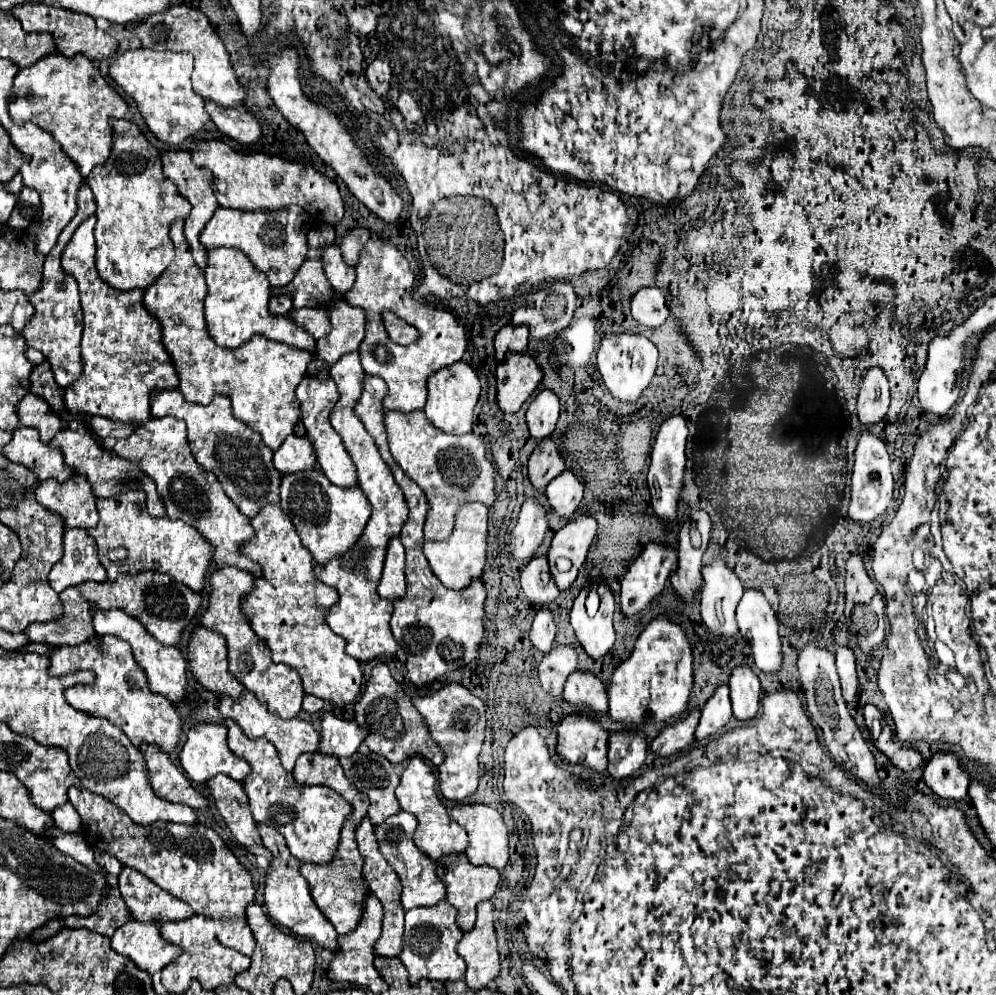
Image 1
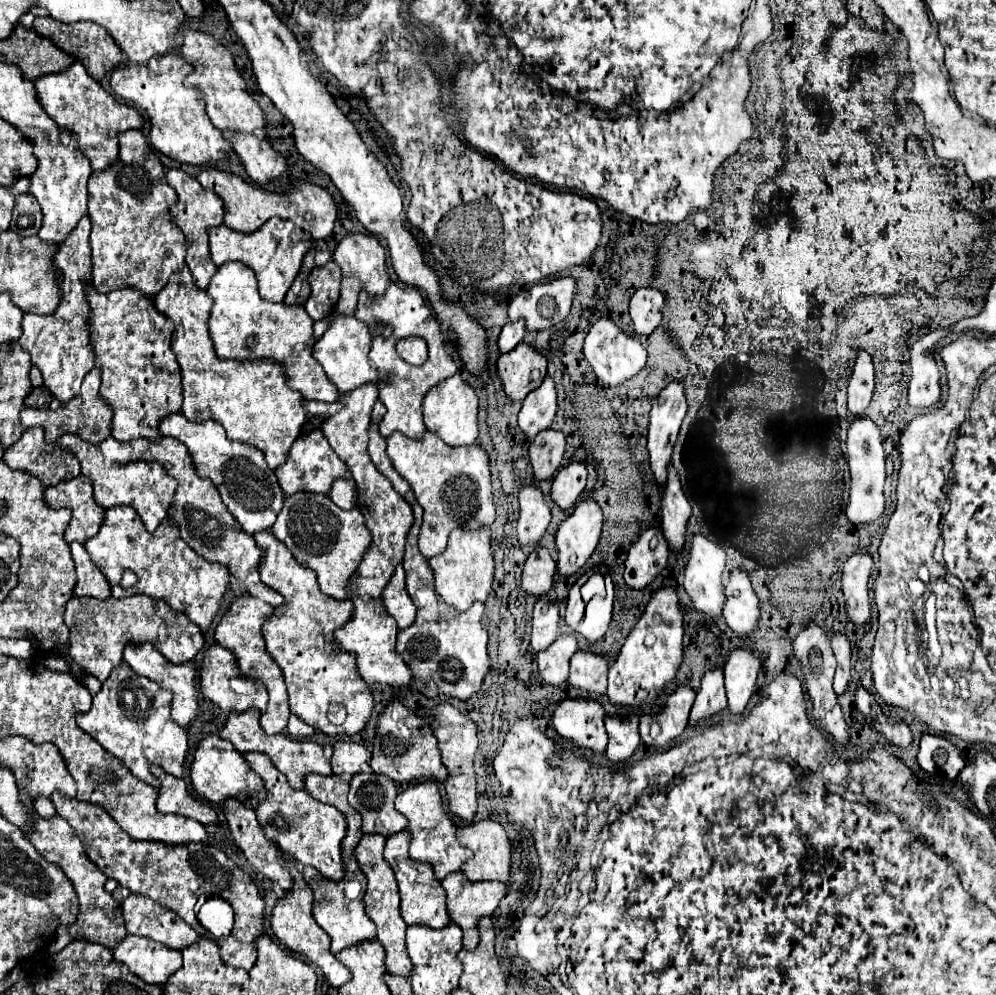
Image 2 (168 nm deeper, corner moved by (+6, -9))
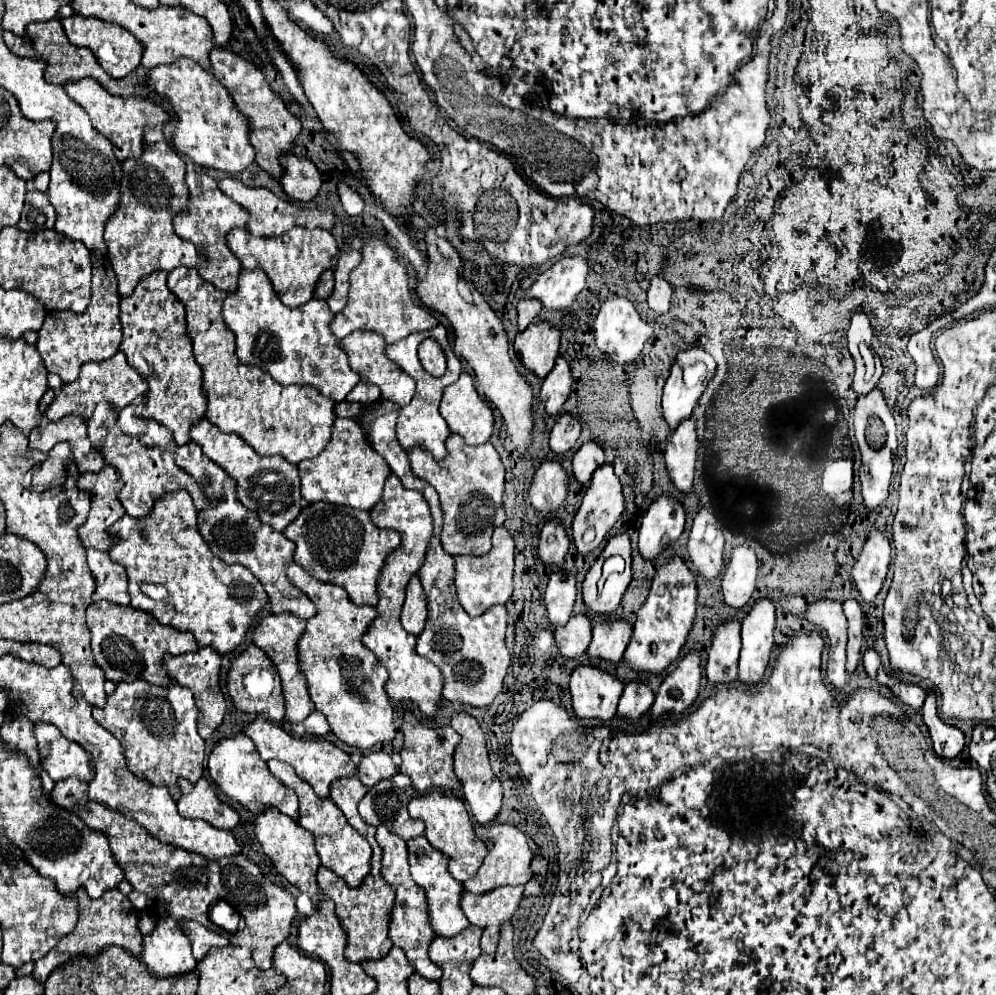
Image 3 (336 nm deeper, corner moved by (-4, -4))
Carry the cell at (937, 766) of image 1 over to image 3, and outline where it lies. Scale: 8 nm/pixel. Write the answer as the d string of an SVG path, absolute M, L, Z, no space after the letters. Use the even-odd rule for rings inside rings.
M929 691L925 703L923 703L923 709L921 709L921 715L923 715L923 721L929 729L929 735L933 739L933 747L935 747L935 753L939 757L947 757L947 759L953 759L961 753L963 745L965 745L965 737L961 733L961 729L941 721L939 713L937 713L937 705L935 705L935 693Z

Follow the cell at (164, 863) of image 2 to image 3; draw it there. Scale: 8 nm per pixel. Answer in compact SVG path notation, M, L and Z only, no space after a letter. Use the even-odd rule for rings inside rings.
M79 779L57 781L51 791L51 799L55 799L55 805L81 815L87 827L91 827L93 831L103 831L109 837L115 859L125 871L125 879L133 885L133 889L147 895L151 905L149 909L155 913L157 925L151 935L143 937L145 947L141 961L147 963L151 973L175 975L195 969L195 957L191 943L182 931L183 923L197 921L205 927L211 927L209 909L217 901L239 905L239 915L245 921L245 927L241 927L241 931L231 933L229 939L233 941L233 945L251 945L257 949L273 951L289 937L293 917L297 915L295 897L291 895L291 891L267 883L261 875L261 869L247 857L235 855L217 861L205 861L201 855L183 851L169 843L161 843L137 821L127 819L125 815L109 809L103 803L91 801L87 797L87 783ZM201 877L207 877L207 881L201 883Z

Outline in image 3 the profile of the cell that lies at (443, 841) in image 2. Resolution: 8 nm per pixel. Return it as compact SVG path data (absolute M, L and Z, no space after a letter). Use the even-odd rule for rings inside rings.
M431 791L427 795L417 795L411 799L409 803L409 815L413 819L419 819L425 823L425 837L429 839L429 843L439 849L441 853L445 853L447 857L453 857L449 861L449 873L459 879L465 881L469 877L475 875L475 871L481 867L485 855L487 855L487 847L485 843L475 835L471 817L463 805L463 801L455 795L445 795L441 791Z

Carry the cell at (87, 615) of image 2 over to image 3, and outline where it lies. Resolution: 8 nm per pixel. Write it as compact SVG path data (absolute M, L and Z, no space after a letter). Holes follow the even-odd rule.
M107 601L89 605L87 627L91 631L91 647L93 647L95 663L105 671L105 677L113 683L121 683L121 681L131 683L131 681L143 679L147 683L167 687L171 679L163 663L165 653L183 655L199 649L191 633L161 625L151 613L145 613L133 607L119 607Z

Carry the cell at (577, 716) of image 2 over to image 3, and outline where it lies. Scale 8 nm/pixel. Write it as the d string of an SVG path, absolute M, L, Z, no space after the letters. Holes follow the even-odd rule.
M577 665L571 673L571 697L573 711L581 719L599 719L607 723L617 713L617 703L623 693L623 681L617 675L609 675L607 671L593 665Z

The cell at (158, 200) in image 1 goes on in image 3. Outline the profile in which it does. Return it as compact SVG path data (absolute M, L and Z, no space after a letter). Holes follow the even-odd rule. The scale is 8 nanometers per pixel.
M147 127L143 155L123 161L121 203L105 227L109 261L117 277L119 295L129 297L137 283L153 271L173 271L179 265L195 267L197 247L181 239L173 229L173 217L187 209L189 189L185 183L185 163L167 143L161 129Z

